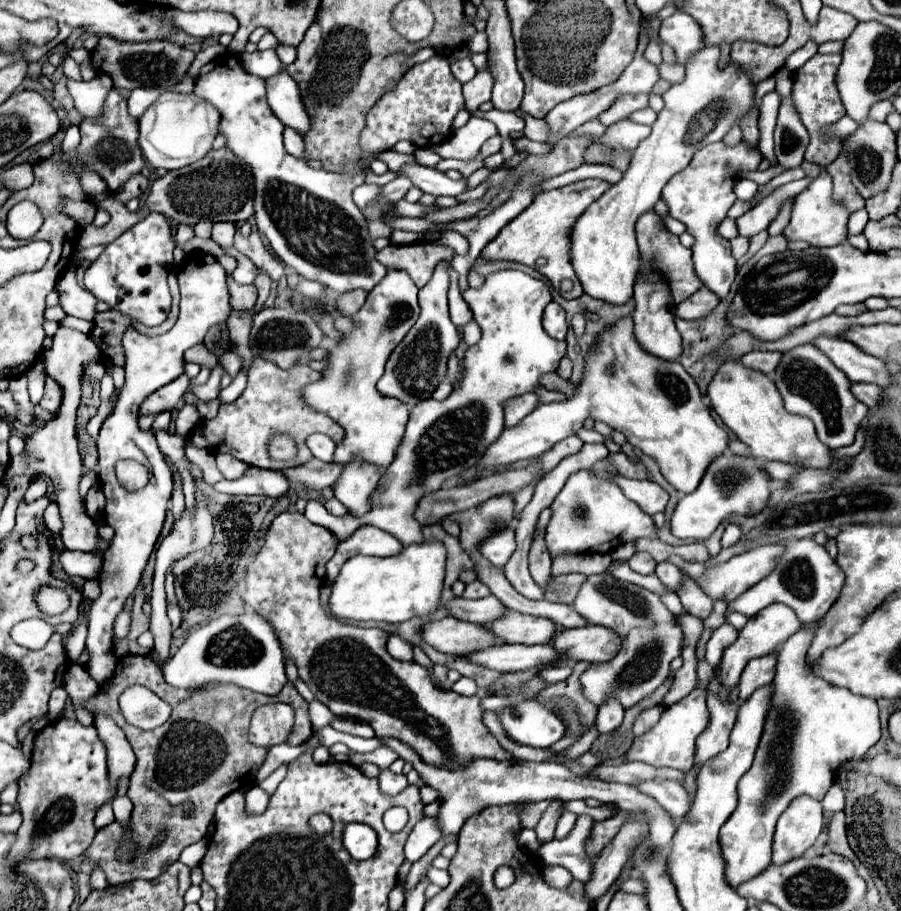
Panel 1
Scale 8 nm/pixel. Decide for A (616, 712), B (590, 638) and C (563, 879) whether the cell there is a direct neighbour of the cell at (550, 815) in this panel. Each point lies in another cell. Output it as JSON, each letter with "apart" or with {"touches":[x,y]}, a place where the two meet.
{"A":"apart","B":"apart","C":"apart"}

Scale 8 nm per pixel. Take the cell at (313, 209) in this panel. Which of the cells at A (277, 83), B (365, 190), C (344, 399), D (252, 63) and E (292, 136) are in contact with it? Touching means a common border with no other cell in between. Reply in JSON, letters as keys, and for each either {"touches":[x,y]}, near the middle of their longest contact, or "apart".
{"A":{"touches":[270,106]},"B":{"touches":[352,197]},"C":{"touches":[379,281]},"D":{"touches":[248,71]},"E":{"touches":[286,150]}}

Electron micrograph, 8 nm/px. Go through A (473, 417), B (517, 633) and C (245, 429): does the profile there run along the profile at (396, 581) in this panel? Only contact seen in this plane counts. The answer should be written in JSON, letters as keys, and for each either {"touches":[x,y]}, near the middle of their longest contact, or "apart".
{"A":{"touches":[414,542]},"B":"apart","C":"apart"}

